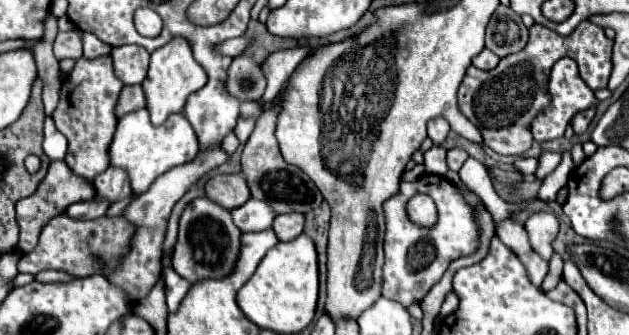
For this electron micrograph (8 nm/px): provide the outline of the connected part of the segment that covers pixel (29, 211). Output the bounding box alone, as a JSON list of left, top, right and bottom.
[16,160,96,254]

